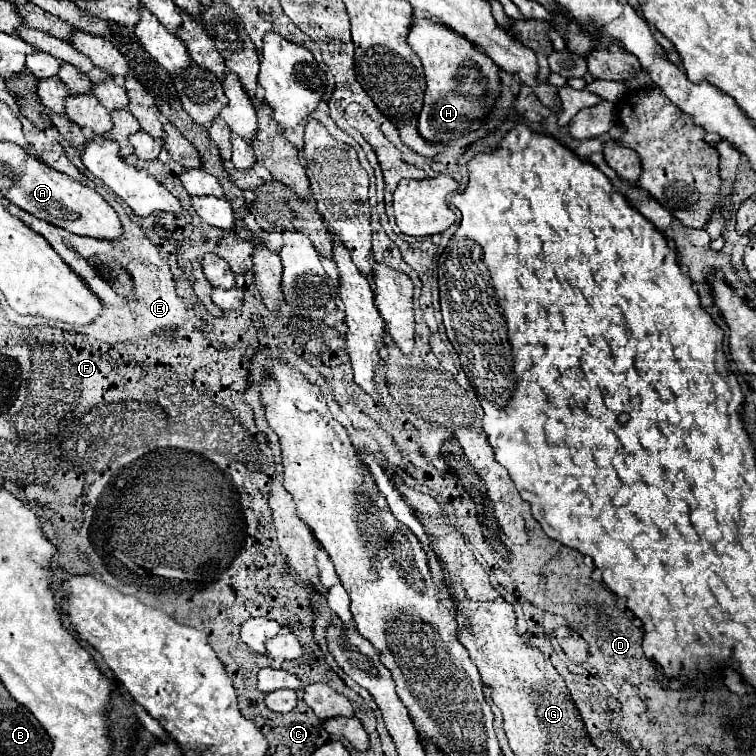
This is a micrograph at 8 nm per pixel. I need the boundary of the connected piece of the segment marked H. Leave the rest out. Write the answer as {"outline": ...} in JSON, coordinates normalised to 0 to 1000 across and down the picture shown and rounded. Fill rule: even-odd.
{"outline":[[[545,22],[540,60],[556,75],[563,97],[563,126],[553,152],[556,179],[566,187],[587,189],[603,184],[608,176],[632,171],[661,123],[659,86],[653,86],[653,81],[648,81],[624,54],[563,22]]]}

